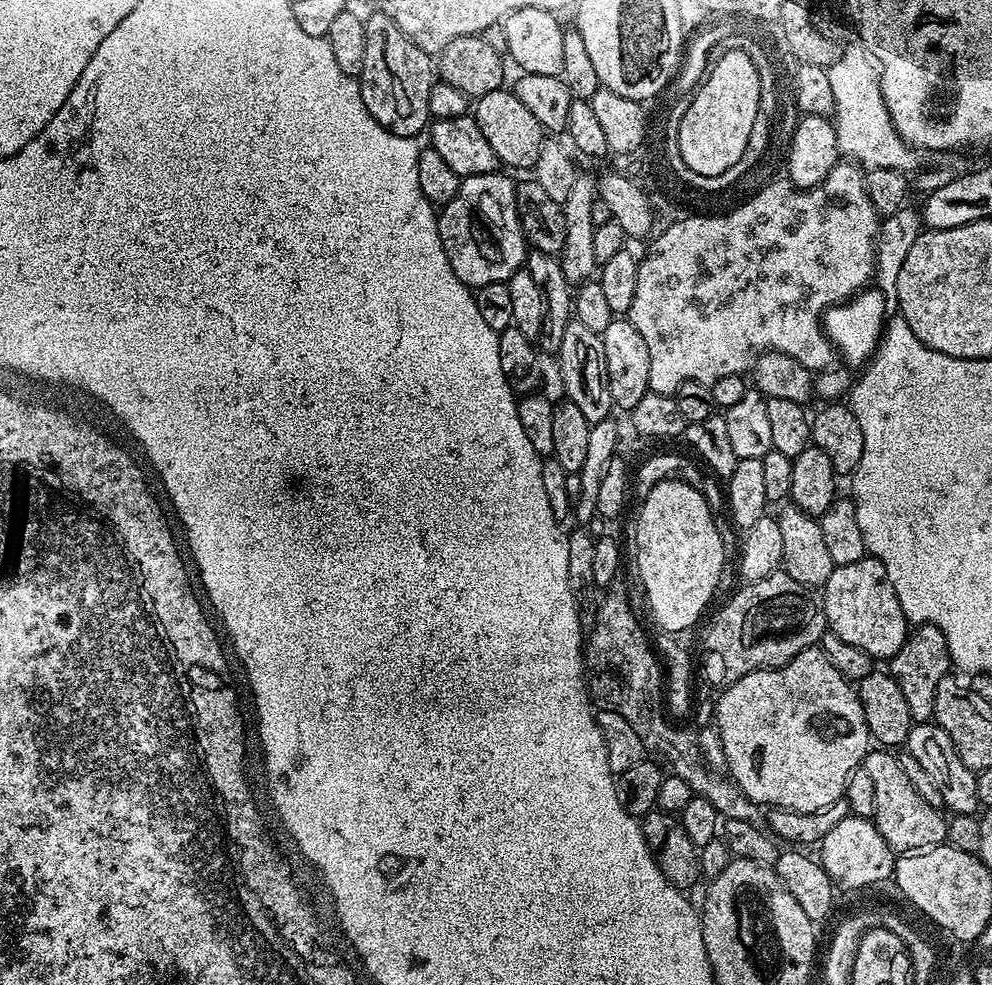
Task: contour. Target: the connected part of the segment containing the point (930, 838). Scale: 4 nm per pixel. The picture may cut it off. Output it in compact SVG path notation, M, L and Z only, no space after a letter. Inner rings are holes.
M869 751L862 767L874 782L874 823L893 850L900 854L911 854L947 841L948 822L945 813L930 806L930 802L926 802L926 798L914 790L914 782L906 778L906 770L902 770L899 755L895 751Z

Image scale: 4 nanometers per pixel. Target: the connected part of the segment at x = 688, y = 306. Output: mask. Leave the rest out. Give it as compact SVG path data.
M837 162L828 177L813 188L801 190L791 180L781 178L766 185L753 200L746 201L741 208L725 216L688 216L685 220L674 221L665 232L658 232L651 237L653 240L648 253L639 257L638 286L634 289L634 298L630 302L626 319L632 323L634 330L638 330L638 334L642 334L642 342L646 342L646 350L650 350L649 392L671 396L686 382L711 386L718 378L747 373L754 354L765 350L790 354L790 358L802 362L802 366L806 366L813 374L825 371L831 365L828 363L834 357L834 348L825 335L822 317L831 306L842 304L855 296L868 284L868 279L873 279L877 245L872 244L872 239L875 241L878 236L878 217L864 189L864 172L855 163Z

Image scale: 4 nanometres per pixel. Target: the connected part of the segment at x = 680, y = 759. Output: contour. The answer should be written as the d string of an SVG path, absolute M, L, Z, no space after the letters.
M618 587L607 589L608 597L594 612L592 633L589 631L586 636L584 667L589 697L599 711L614 710L614 714L622 714L622 718L634 726L638 738L642 738L642 746L649 757L677 773L689 774L700 760L697 737L683 736L666 715L661 661L650 643L650 636L648 640L643 626L632 613L627 590Z

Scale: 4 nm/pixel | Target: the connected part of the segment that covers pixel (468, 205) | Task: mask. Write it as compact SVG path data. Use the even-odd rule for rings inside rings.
M503 171L487 172L486 174L478 174L477 176L465 176L460 183L458 195L446 204L439 213L437 220L439 222L439 237L442 238L443 249L446 252L452 252L452 256L447 256L450 260L450 266L454 269L454 274L458 276L458 280L473 290L479 290L484 285L505 283L514 275L520 267L525 265L527 261L528 243L524 237L524 231L521 228L520 212L517 206L516 184L508 176L503 176Z

